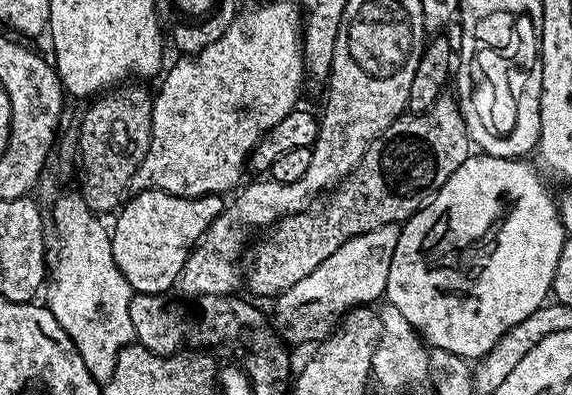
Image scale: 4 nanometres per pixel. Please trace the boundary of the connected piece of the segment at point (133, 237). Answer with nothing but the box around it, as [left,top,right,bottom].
[111,194,215,295]

